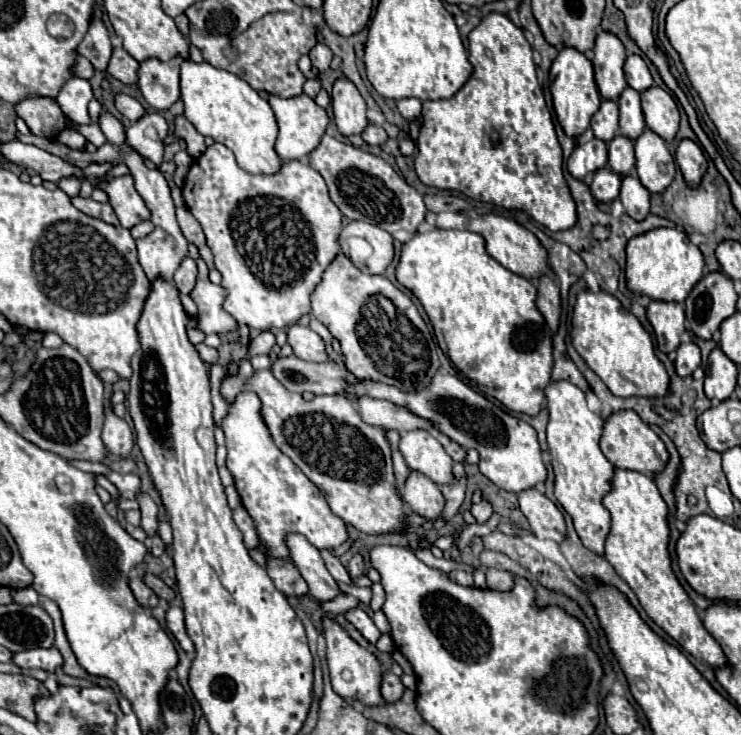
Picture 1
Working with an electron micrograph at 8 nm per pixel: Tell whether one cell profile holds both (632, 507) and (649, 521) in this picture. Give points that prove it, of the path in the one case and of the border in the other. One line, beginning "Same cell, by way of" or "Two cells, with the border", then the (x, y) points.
Same cell, by way of (647, 507)

